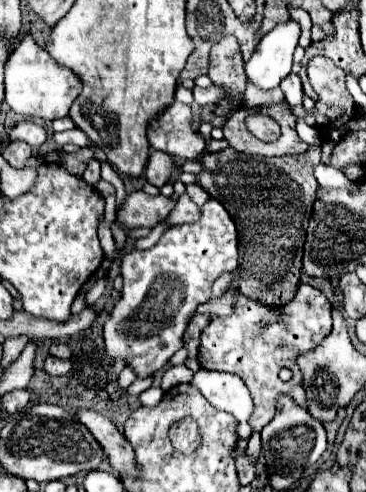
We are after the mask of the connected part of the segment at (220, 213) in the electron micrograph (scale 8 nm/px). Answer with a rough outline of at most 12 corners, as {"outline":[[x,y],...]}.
{"outline":[[220,201],[122,257],[108,355],[138,377],[184,345],[212,283],[238,267]]}

